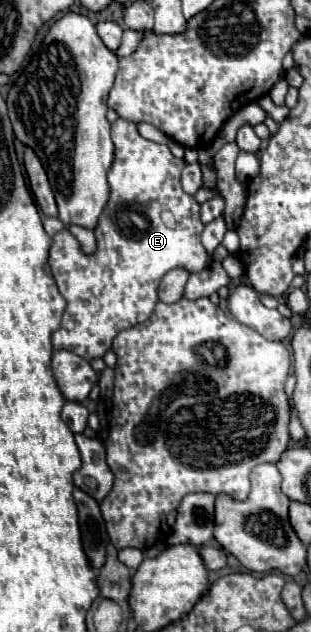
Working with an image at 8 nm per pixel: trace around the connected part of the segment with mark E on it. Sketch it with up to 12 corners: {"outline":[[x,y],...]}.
{"outline":[[111,124],[111,196],[49,266],[53,348],[89,362],[145,322],[163,274],[209,264],[185,160]]}

